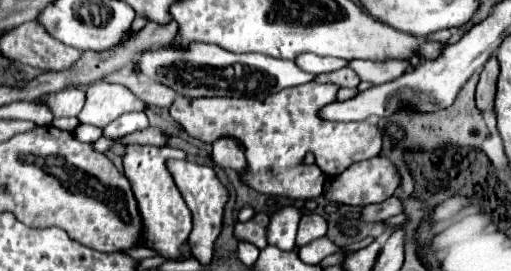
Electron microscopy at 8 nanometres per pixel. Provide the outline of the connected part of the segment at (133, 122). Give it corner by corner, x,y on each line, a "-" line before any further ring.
129,112
129,114
123,114
117,120
113,120
103,130
103,136
115,140
119,136
125,136
125,134
131,134
131,132
137,132
137,130
145,130
147,126
149,126
149,120
147,120
145,112

